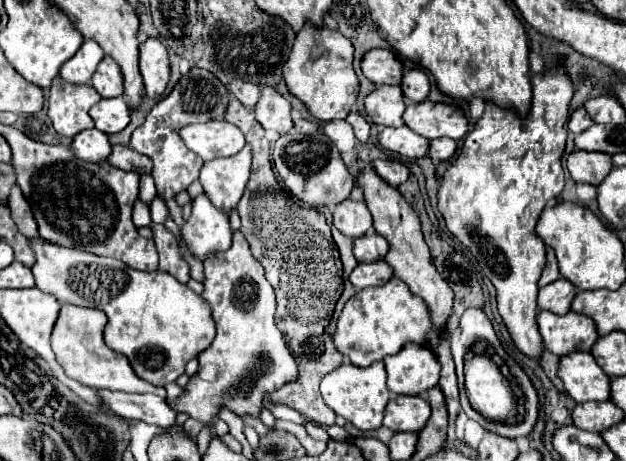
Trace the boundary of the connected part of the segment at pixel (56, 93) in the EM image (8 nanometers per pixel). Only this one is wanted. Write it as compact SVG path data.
M55 77L49 93L49 117L63 137L75 137L83 129L91 129L89 109L101 99L91 85L73 85Z

